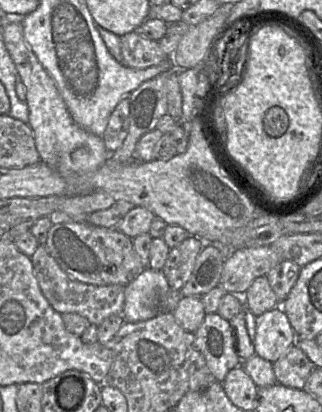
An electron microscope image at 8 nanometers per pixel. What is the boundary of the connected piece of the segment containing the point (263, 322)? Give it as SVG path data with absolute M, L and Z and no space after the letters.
M280 303L256 317L255 354L270 361L276 362L297 341L297 336L290 325L287 315L283 312Z

